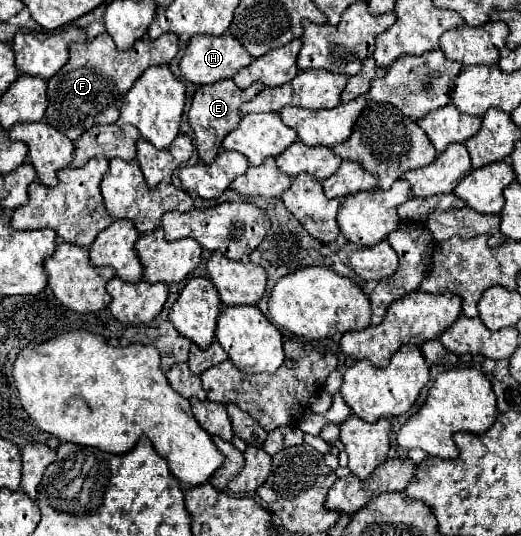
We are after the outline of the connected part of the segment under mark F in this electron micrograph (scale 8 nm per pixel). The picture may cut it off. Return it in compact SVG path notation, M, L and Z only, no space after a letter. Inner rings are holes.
M103 33L85 43L77 57L77 43L69 47L69 61L57 73L57 77L49 79L49 107L43 117L45 123L65 133L71 141L81 137L87 129L101 123L115 123L119 117L119 107L125 93L133 87L135 79L151 65L169 63L179 51L179 37L175 33L161 35L159 39L139 39L131 49L117 51L113 39Z

